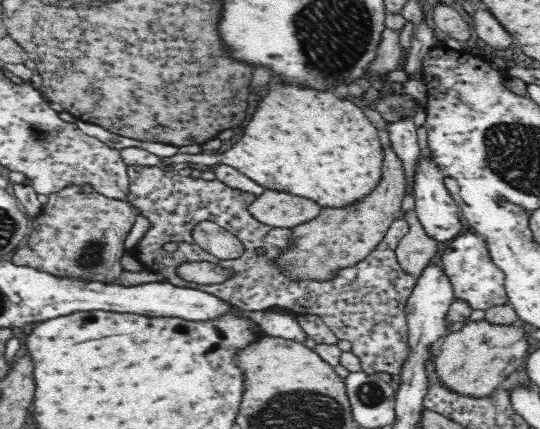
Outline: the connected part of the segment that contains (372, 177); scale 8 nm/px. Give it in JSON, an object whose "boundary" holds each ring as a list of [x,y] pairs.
{"boundary":[[[281,88],[271,98],[263,100],[251,118],[249,126],[245,128],[244,136],[231,149],[222,154],[186,154],[177,152],[173,156],[159,157],[165,165],[212,166],[225,164],[236,168],[241,174],[250,178],[255,184],[275,192],[283,192],[297,197],[309,198],[321,207],[321,210],[347,209],[361,203],[379,186],[381,168],[385,152],[379,133],[362,108],[351,104],[349,100],[339,100],[337,96],[313,90],[295,90],[295,88]]]}

